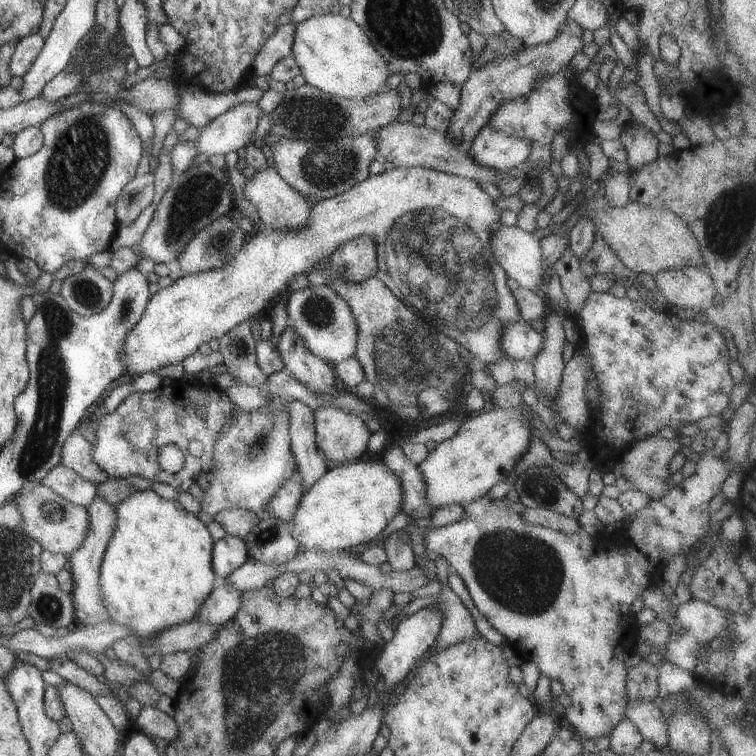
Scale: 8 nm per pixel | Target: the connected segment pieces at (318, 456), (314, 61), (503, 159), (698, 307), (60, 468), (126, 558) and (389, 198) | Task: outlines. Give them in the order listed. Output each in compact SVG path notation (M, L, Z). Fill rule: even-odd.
M298 401L288 403L290 408L290 438L292 453L302 482L302 496L316 484L331 467L316 444L313 410Z
M329 13L316 14L316 16L302 20L296 24L291 50L291 55L301 69L301 75L306 83L328 95L344 99L367 99L387 89L386 80L391 74L388 72L386 60L376 52L376 48L368 40L368 36L350 17L344 18L340 14Z
M486 124L476 134L468 150L480 166L507 172L528 159L532 152L532 142L508 136Z
M688 266L680 270L667 270L656 275L658 289L674 306L704 312L714 303L717 293L714 280L705 267Z
M61 463L44 476L41 485L52 488L56 494L79 506L88 507L98 494L98 483L85 480Z
M150 490L134 491L116 505L116 532L100 566L100 590L110 621L130 630L127 639L134 644L156 638L160 632L196 620L200 606L215 588L218 578L212 570L214 540L205 526L178 500L165 500Z
M395 167L393 170L384 172L384 174L378 174L377 176L371 175L363 182L350 188L350 190L346 190L343 194L328 199L312 201L308 222L306 222L302 228L298 228L298 230L277 230L273 227L262 226L261 229L256 227L255 230L251 232L249 240L242 244L242 248L240 248L230 260L224 261L220 268L212 268L212 270L204 270L204 272L196 272L196 274L184 274L184 276L176 280L172 286L161 289L155 296L152 296L144 312L144 316L142 316L140 322L132 328L132 332L128 332L128 336L126 336L124 344L122 344L124 362L128 364L126 373L137 378L140 374L146 372L154 373L161 367L183 362L190 354L195 354L199 350L200 345L210 343L213 338L220 339L226 332L230 332L230 330L238 326L238 324L255 317L259 312L266 312L266 308L269 304L278 302L282 295L284 295L284 291L289 286L292 278L296 278L296 276L300 274L308 274L311 271L315 271L322 262L329 260L334 250L336 250L340 244L344 244L344 242L348 242L358 236L370 236L370 238L372 238L372 242L374 242L376 246L377 256L375 276L383 284L386 284L387 288L390 288L390 291L406 308L410 308L417 316L428 320L430 324L434 324L440 332L444 332L445 336L452 338L456 343L468 350L474 358L484 362L486 366L488 364L494 364L494 362L506 358L506 354L502 352L502 346L500 346L504 326L522 320L518 302L516 302L512 295L512 290L510 290L507 284L508 276L502 269L502 266L498 264L494 257L494 252L492 252L492 236L494 236L494 232L502 226L500 216L501 214L496 209L494 200L484 192L480 184L471 179L422 167Z

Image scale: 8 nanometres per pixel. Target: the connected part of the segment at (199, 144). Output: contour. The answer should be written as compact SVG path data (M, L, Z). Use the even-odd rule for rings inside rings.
M244 102L228 112L220 114L206 126L198 128L200 132L194 142L196 154L226 156L238 151L254 136L254 130L262 116L258 103Z

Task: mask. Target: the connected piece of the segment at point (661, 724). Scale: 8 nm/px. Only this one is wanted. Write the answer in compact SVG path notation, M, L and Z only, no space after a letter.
M630 700L626 705L626 716L644 736L657 748L669 745L667 720L652 700Z

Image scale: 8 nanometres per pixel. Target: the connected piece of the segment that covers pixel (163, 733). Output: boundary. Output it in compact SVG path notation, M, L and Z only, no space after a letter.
M142 707L136 718L136 724L145 735L152 739L160 738L160 740L172 742L174 738L178 738L176 720L162 710L158 710L157 707Z

